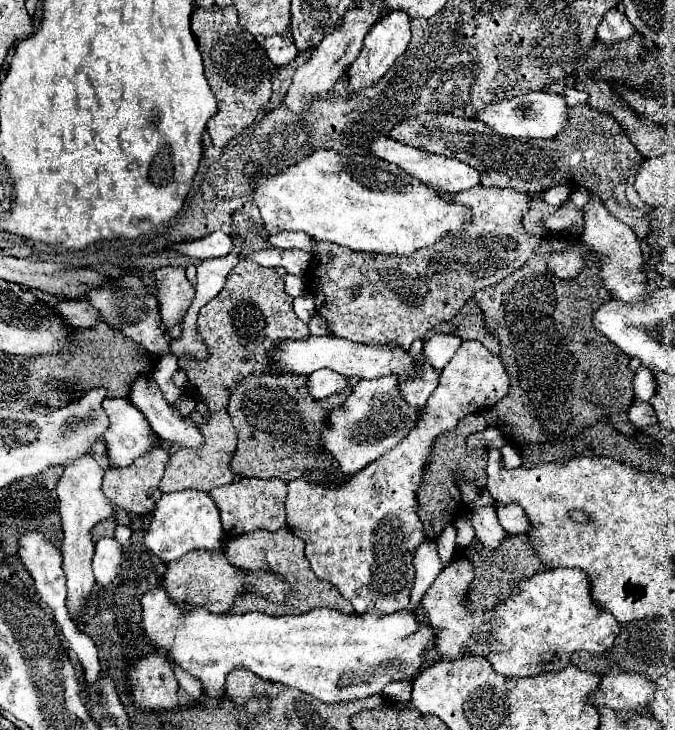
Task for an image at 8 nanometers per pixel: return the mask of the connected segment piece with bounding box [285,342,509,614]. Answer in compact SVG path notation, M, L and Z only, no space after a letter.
M463 342L453 360L441 370L439 386L429 396L427 406L423 408L425 414L419 420L417 428L411 430L409 436L403 442L399 442L389 454L355 474L351 482L337 488L313 486L305 480L289 482L289 494L285 500L289 530L305 542L305 556L311 564L311 570L321 580L331 582L341 592L341 596L353 604L355 612L363 614L369 608L377 608L383 614L393 614L409 606L415 576L413 556L417 546L425 542L425 530L417 516L415 490L423 480L425 464L431 454L431 444L439 434L451 430L465 414L477 414L485 408L495 406L507 394L507 390L509 376L499 358L489 354L489 350L479 342Z

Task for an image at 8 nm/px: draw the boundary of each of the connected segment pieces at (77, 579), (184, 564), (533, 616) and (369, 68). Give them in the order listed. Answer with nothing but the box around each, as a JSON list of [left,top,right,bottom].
[[57,454,141,620],[163,550,289,614],[421,558,619,676],[347,10,411,92]]

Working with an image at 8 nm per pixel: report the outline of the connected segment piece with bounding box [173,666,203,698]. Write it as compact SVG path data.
M173 666L173 670L175 670L175 678L177 678L177 682L179 682L179 686L189 694L189 696L193 696L193 698L199 698L201 694L203 694L203 690L201 690L201 682L199 680L195 680L195 678L191 678L185 670L177 670L175 666Z

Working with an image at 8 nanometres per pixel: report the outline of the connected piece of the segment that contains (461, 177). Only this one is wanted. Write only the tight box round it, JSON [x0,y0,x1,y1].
[369,138,479,194]

